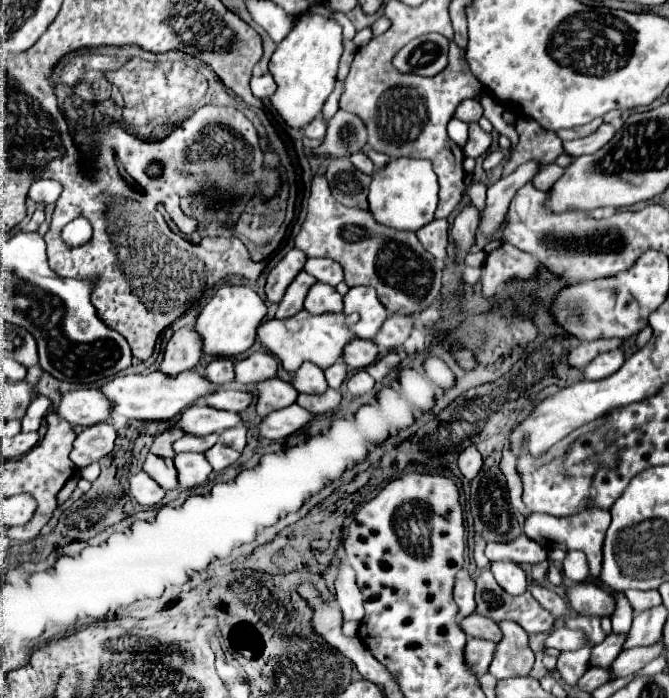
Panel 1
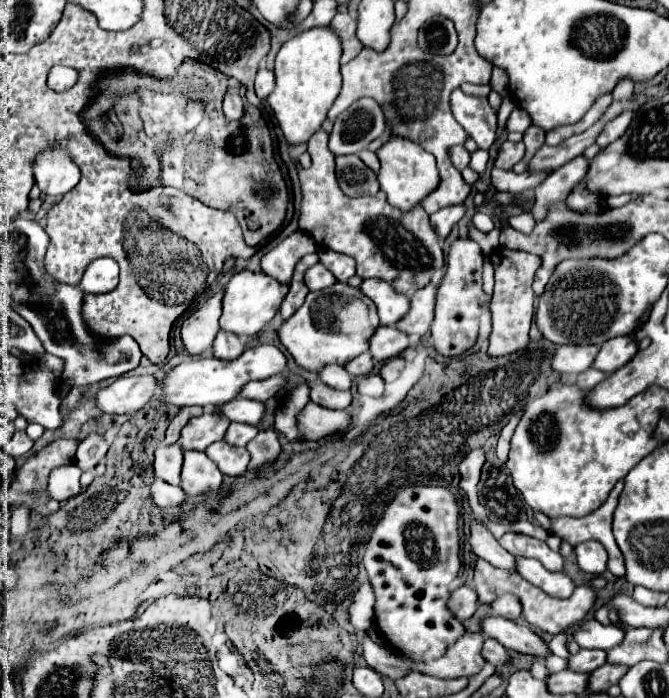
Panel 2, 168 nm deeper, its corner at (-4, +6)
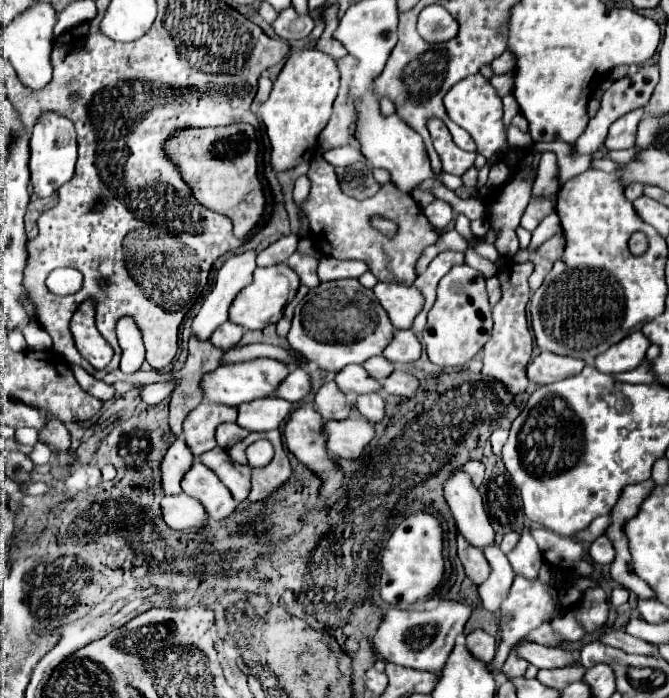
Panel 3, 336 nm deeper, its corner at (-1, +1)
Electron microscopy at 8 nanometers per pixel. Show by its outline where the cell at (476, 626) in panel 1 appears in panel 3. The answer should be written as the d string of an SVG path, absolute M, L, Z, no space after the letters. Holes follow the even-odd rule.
M528 641L520 643L520 657L524 657L528 663L536 665L538 669L556 669L556 667L578 663L574 659L574 655L566 649L536 645L536 643L528 643Z

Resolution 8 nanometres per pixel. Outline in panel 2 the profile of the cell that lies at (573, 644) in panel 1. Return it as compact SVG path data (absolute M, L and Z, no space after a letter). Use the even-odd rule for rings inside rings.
M589 618L585 620L573 634L573 640L581 646L581 648L599 648L599 650L611 650L615 648L617 644L623 642L623 636L625 636L625 630L615 626L615 624L609 624L609 626L603 626L599 624L595 618Z

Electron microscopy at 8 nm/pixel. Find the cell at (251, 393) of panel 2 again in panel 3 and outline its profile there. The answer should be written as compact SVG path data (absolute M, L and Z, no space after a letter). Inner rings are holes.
M298 367L290 373L290 377L284 379L284 385L280 385L280 389L274 395L284 397L286 401L302 401L310 393L310 389L312 389L310 375Z

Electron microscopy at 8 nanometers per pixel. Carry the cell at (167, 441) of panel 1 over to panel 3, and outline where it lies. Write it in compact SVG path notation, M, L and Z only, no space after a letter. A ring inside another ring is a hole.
M190 337L190 351L188 351L188 359L182 371L168 373L168 375L160 375L156 371L152 371L150 375L144 373L146 383L158 381L158 379L180 381L170 401L170 429L174 435L182 433L182 423L186 415L204 399L204 391L200 385L202 377L206 375L206 371L212 371L216 365L220 365L220 355L222 351L216 345L212 347L210 341L198 341L198 337Z

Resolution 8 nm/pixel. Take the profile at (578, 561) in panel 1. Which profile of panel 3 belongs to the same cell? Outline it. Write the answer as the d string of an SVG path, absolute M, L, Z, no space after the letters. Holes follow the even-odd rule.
M602 535L602 537L598 537L598 539L590 545L588 555L590 555L590 559L592 559L594 563L612 563L614 557L616 557L616 551L614 551L612 541L610 541L606 535Z

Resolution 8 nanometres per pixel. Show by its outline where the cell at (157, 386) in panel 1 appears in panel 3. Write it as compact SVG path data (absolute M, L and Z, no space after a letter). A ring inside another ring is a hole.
M252 359L236 365L220 365L214 373L208 373L202 379L202 389L206 393L206 399L212 403L224 403L238 407L240 403L248 403L260 397L270 397L278 385L288 377L290 369L282 361L276 359Z

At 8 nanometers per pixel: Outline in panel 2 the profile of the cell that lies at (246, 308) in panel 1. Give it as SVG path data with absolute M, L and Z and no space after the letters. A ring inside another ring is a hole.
M237 272L225 286L223 290L223 314L221 314L221 330L225 332L233 332L237 336L255 336L279 310L283 296L287 294L287 286L285 284L277 284L277 280L271 280L267 274L259 272Z

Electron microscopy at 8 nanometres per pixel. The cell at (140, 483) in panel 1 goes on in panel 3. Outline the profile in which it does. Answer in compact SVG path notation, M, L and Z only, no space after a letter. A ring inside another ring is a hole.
M186 493L166 495L162 499L162 515L174 531L198 531L208 523L208 513L202 503Z

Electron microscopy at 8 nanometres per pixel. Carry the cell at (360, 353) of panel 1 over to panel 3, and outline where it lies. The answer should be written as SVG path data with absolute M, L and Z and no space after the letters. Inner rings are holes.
M400 331L394 333L392 343L384 349L384 357L392 363L414 363L422 355L422 345L418 337L412 331Z

